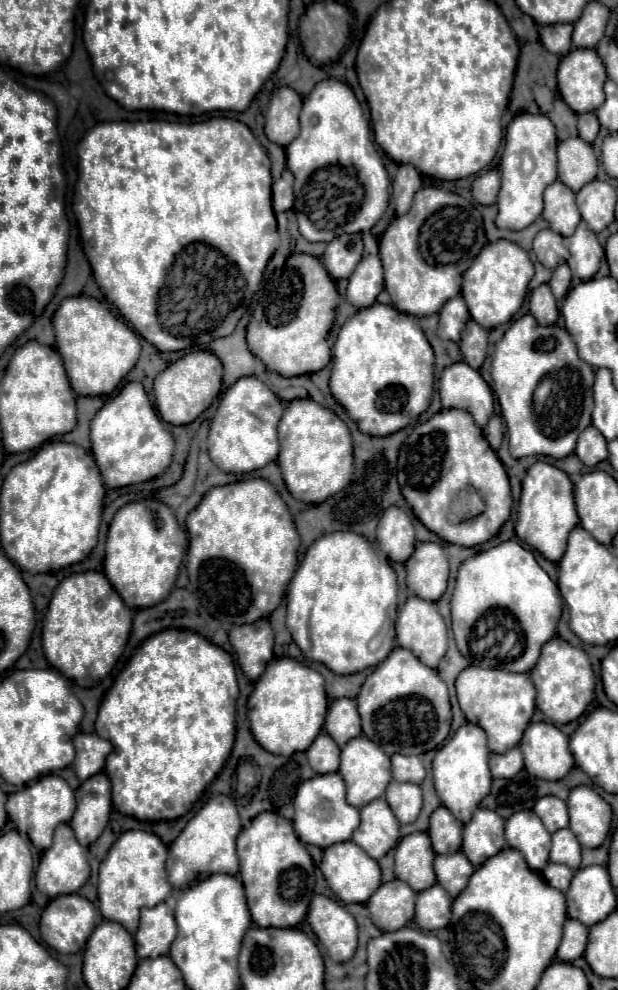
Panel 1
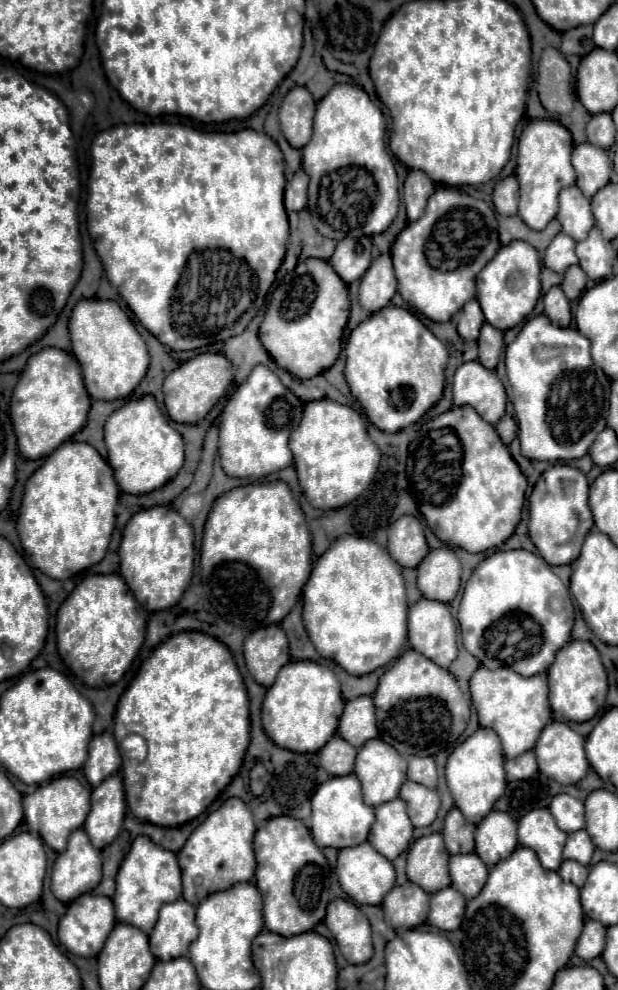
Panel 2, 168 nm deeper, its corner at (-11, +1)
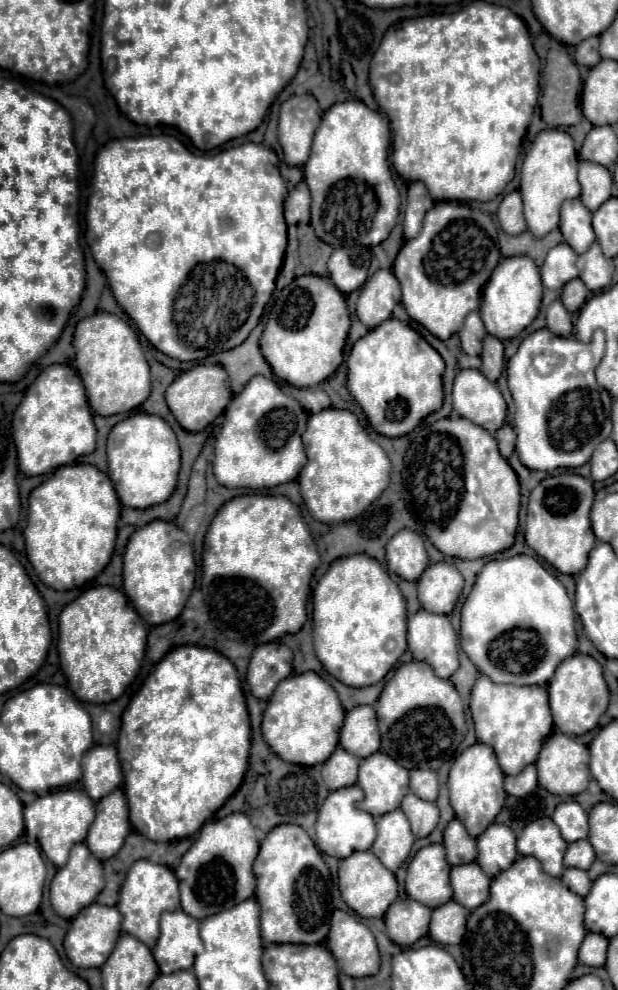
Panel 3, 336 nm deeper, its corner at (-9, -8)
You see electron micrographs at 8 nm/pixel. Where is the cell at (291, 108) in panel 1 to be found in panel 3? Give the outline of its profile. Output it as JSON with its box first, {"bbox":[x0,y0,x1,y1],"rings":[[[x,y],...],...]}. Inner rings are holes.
{"bbox":[277,94,321,166],"rings":[[[311,94],[291,96],[281,104],[277,136],[287,166],[303,166],[309,160],[313,134],[321,122],[321,108]]]}

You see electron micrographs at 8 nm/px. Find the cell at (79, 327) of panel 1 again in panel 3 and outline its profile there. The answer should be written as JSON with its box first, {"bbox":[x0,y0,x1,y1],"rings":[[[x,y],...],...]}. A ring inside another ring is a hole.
{"bbox":[73,312,151,416],"rings":[[[97,312],[81,320],[73,334],[77,352],[75,368],[85,384],[87,398],[95,414],[111,416],[139,408],[151,394],[149,364],[143,356],[135,330],[115,314]]]}

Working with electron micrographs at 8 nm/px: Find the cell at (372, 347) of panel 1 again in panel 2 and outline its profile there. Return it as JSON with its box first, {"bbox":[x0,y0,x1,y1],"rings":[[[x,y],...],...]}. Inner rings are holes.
{"bbox":[345,305,449,433],"rings":[[[387,305],[387,307],[383,307],[383,311],[377,311],[369,319],[359,323],[347,339],[345,355],[347,355],[345,379],[351,387],[351,393],[361,403],[369,421],[381,431],[395,433],[395,431],[401,431],[401,429],[413,425],[443,395],[443,383],[445,383],[443,365],[447,365],[449,351],[413,313],[409,313],[403,307]]]}

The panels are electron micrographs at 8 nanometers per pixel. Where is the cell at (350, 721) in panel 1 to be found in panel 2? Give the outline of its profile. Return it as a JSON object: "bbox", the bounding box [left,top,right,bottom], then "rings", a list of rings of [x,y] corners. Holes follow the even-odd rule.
{"bbox":[339,697,377,747],"rings":[[[357,697],[345,703],[343,715],[339,719],[339,735],[347,739],[353,747],[361,747],[369,739],[377,737],[375,707],[371,697]]]}

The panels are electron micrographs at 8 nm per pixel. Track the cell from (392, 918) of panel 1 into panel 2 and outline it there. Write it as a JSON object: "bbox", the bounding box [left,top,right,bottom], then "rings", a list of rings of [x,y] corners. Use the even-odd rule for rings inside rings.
{"bbox":[383,881,429,929],"rings":[[[407,881],[405,885],[393,887],[383,903],[385,923],[393,929],[411,929],[421,925],[427,919],[429,911],[429,893],[425,893],[419,885]]]}

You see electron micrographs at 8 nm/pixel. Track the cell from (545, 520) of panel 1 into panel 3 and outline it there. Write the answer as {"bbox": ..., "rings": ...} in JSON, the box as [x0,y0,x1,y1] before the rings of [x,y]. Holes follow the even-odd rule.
{"bbox":[525,474,595,574],"rings":[[[577,474],[547,476],[531,490],[525,520],[525,540],[543,560],[563,574],[579,574],[587,564],[589,552],[593,550],[595,536],[589,522],[593,498],[593,482]]]}

